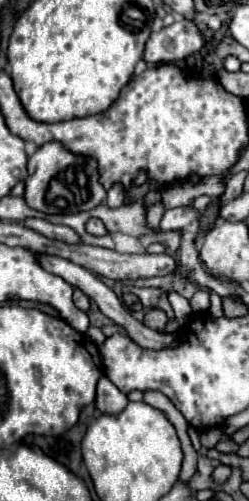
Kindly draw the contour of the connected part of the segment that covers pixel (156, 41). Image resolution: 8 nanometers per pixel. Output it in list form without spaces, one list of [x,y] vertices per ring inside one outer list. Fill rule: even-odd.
[[[191,19],[175,21],[169,27],[163,27],[159,33],[151,33],[143,59],[151,65],[173,63],[189,55],[197,55],[205,45],[205,37]]]

